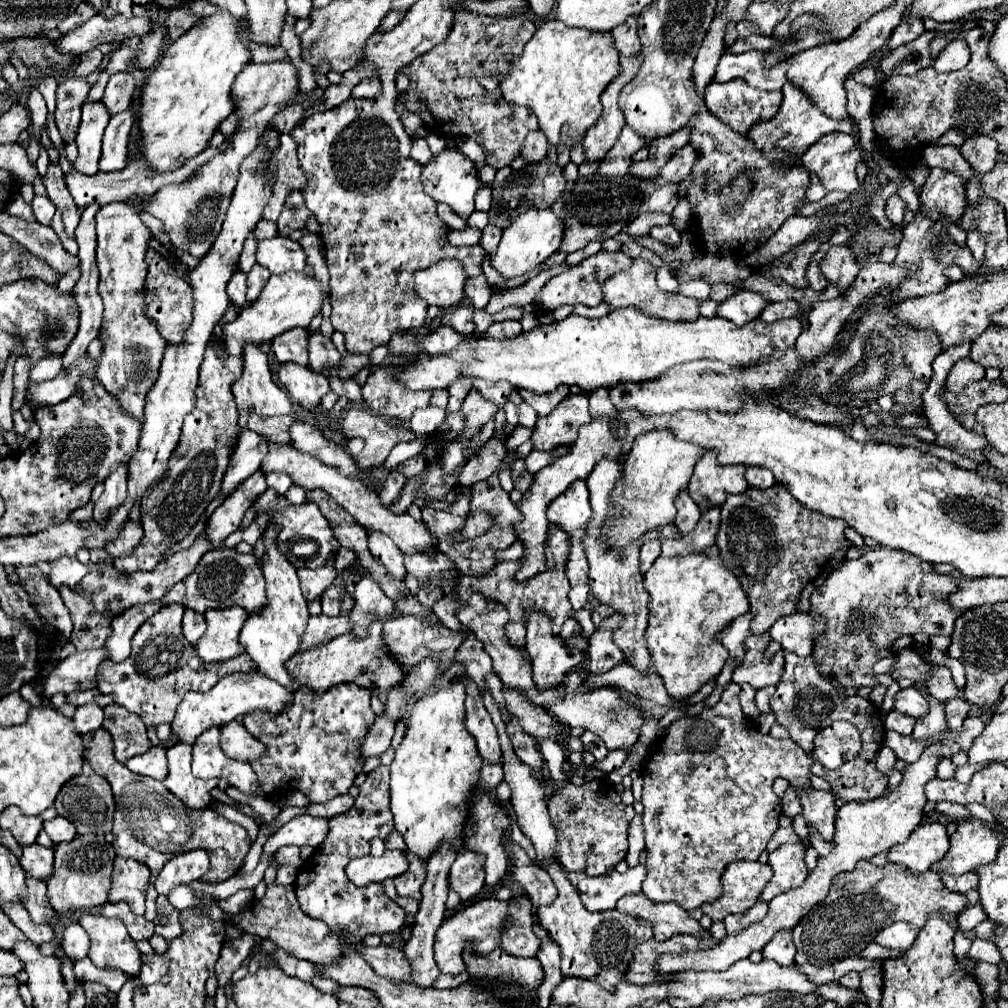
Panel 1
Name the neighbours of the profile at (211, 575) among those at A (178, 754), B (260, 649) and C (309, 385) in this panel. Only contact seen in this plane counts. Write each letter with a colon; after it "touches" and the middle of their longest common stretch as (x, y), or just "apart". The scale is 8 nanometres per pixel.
A: apart
B: touches (264, 586)
C: apart

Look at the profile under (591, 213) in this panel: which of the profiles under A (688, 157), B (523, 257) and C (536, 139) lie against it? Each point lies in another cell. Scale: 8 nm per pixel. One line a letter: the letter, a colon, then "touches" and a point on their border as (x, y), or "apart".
A: touches (669, 182)
B: touches (562, 224)
C: apart

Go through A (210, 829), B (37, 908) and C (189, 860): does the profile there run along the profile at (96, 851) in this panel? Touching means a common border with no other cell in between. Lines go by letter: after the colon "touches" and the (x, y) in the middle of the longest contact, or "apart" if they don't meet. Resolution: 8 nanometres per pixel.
A: touches (114, 849)
B: touches (49, 899)
C: apart

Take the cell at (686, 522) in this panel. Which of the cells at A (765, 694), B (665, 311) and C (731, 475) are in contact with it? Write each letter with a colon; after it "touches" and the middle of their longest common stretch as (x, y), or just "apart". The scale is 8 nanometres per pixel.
A: apart
B: apart
C: touches (692, 499)

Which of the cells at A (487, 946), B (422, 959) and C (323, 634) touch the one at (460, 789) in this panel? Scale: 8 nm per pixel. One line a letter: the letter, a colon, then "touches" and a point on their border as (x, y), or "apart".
A: apart
B: touches (442, 846)
C: apart

